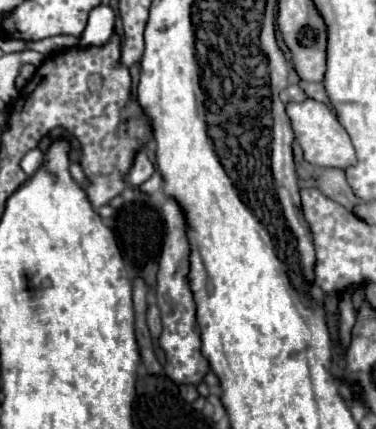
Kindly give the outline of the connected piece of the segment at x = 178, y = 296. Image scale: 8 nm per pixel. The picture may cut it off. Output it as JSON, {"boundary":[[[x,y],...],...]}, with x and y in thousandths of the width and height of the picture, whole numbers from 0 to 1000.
{"boundary":[[[449,462],[434,476],[434,494],[444,517],[444,559],[434,569],[423,634],[418,634],[418,713],[434,741],[434,779],[423,788],[423,802],[444,825],[439,872],[471,895],[524,900],[540,886],[545,867],[556,862],[556,848],[535,830],[535,788],[519,774],[519,704],[497,662],[503,569],[492,555],[492,503],[481,499],[481,485]]]}

